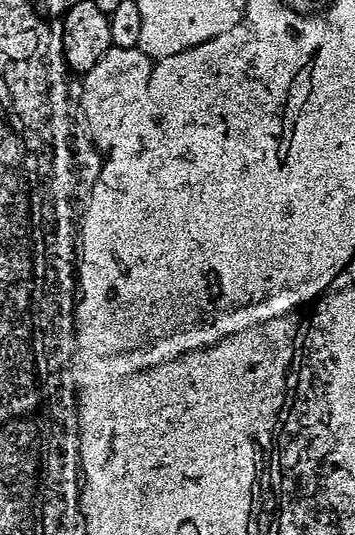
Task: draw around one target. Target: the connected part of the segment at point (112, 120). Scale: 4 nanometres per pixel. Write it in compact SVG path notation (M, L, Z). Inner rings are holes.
M111 47L82 76L83 88L78 88L79 110L87 129L87 134L100 149L110 149L113 141L117 141L117 132L121 130L121 121L130 113L132 107L143 98L149 85L153 61L143 50L137 47L121 49Z

